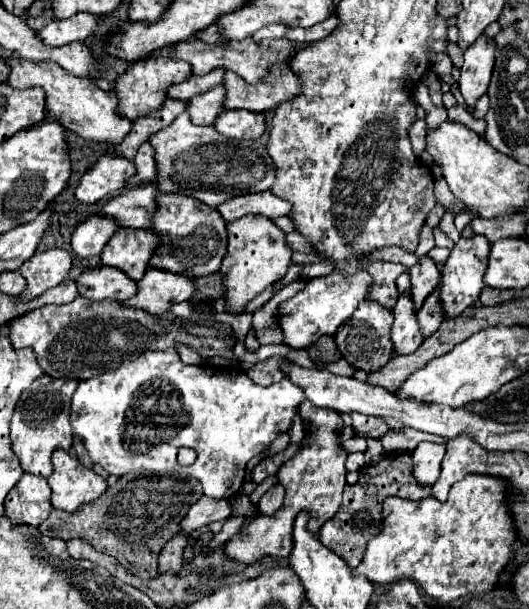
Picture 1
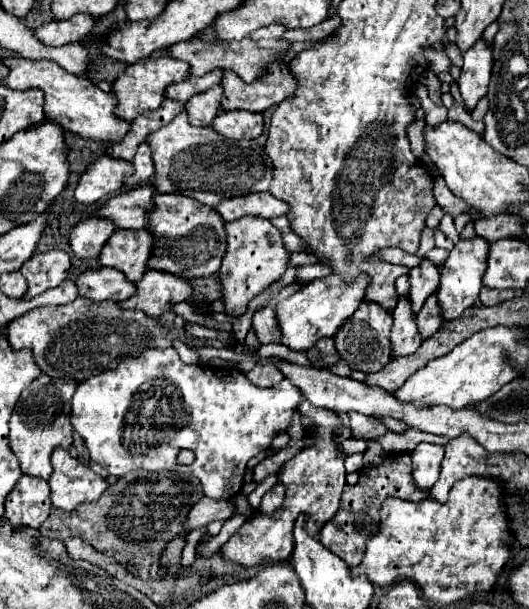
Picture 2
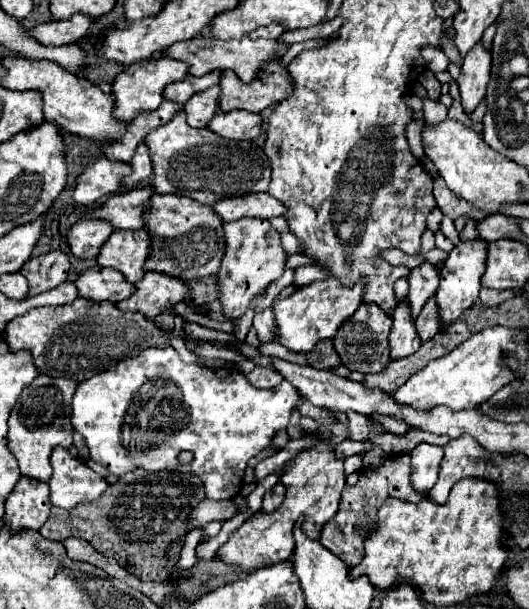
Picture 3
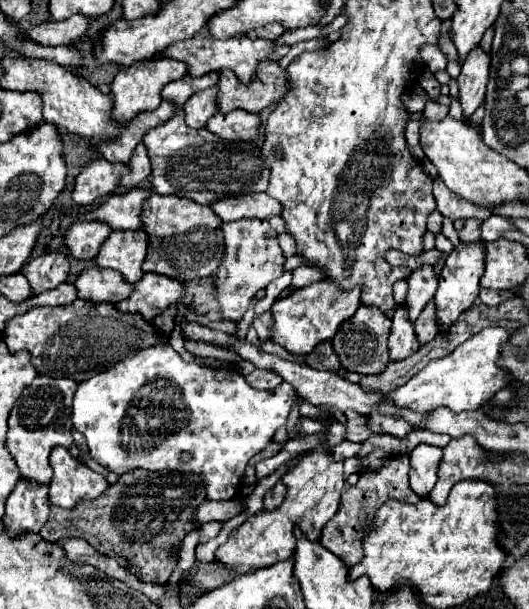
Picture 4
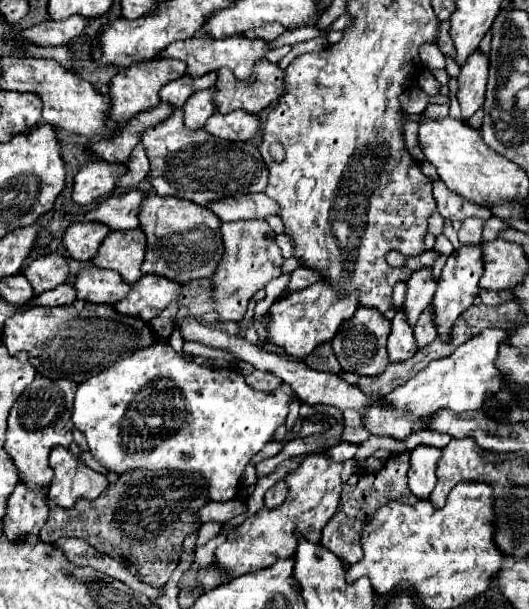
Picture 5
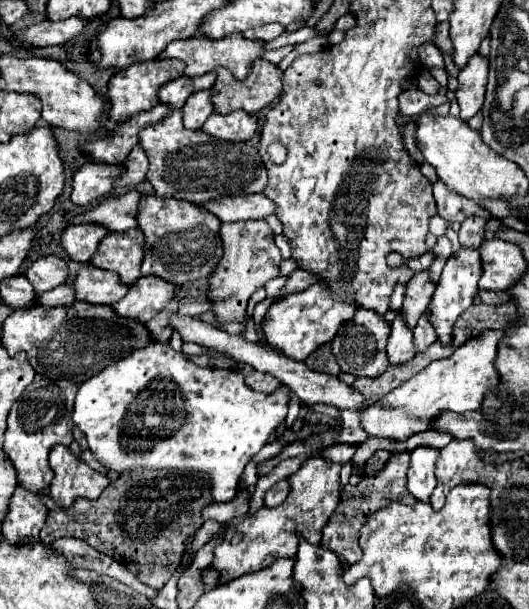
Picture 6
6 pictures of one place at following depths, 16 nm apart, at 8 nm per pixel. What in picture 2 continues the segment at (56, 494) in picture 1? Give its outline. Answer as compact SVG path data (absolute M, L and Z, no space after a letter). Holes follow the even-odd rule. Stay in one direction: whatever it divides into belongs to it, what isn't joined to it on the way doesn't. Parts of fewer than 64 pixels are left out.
M56 448L56 452L52 452L52 468L54 472L48 484L50 500L56 508L70 512L82 502L98 500L108 488L100 474L82 464L78 458L72 458L64 448Z

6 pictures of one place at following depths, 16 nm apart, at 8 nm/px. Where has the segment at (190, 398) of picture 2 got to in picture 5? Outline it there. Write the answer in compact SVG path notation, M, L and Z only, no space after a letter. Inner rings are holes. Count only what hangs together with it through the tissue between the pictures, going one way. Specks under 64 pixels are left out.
M156 342L156 344L150 344L146 348L140 348L136 350L134 354L130 354L128 358L122 358L118 360L116 364L104 368L100 374L92 376L90 380L82 382L78 386L78 392L76 392L76 400L74 400L74 412L72 412L72 422L74 426L86 436L88 440L88 446L90 446L90 452L92 456L108 470L116 472L116 474L122 474L122 472L128 472L132 468L148 468L148 470L162 470L162 468L168 468L168 470L190 470L190 472L202 472L206 476L206 480L210 482L210 496L212 500L216 502L228 502L232 498L236 498L238 494L238 488L240 488L240 478L242 478L242 472L246 468L246 464L250 462L250 458L254 454L258 454L272 438L272 434L276 432L278 426L282 426L286 422L286 416L288 416L288 408L290 408L290 402L292 402L292 388L288 388L288 384L280 384L274 392L266 394L266 392L256 392L254 388L248 388L248 384L244 382L244 376L240 374L240 370L232 370L232 368L206 368L206 366L198 366L190 360L184 360L184 356L176 350L172 350L170 344L162 344L162 342ZM156 418L156 426L150 426L150 420Z

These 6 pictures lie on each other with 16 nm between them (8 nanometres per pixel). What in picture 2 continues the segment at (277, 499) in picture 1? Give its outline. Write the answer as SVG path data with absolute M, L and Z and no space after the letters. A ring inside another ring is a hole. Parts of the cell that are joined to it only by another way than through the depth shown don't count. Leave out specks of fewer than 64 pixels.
M278 482L274 488L270 488L264 498L262 498L262 506L260 506L260 512L266 512L266 514L272 514L276 508L282 506L282 500L284 500L284 486Z

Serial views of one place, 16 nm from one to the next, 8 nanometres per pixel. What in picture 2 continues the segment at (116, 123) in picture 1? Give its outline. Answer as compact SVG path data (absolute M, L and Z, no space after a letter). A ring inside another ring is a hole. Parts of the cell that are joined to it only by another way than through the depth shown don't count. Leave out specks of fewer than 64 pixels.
M4 58L4 66L10 68L8 76L2 80L4 86L14 90L28 90L40 88L44 92L44 114L46 120L56 122L68 132L74 132L82 138L90 138L96 142L120 142L122 136L128 132L130 122L120 120L114 116L116 98L114 92L102 92L96 84L92 84L84 76L72 76L58 64L50 60L26 60L26 58Z

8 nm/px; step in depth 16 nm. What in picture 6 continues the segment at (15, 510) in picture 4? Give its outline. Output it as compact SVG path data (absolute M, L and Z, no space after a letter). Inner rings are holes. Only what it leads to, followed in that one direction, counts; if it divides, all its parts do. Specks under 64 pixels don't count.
M18 486L2 524L4 540L10 544L32 544L40 540L38 534L46 522L46 514L48 510L40 500L40 492L26 492Z

